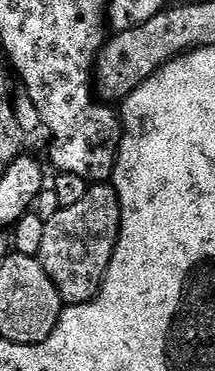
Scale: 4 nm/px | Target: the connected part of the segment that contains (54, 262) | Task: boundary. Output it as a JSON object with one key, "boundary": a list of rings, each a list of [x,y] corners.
{"boundary":[[[91,184],[78,204],[69,204],[56,211],[45,221],[37,257],[66,305],[85,304],[99,295],[103,277],[113,260],[121,228],[119,197],[114,185]]]}

